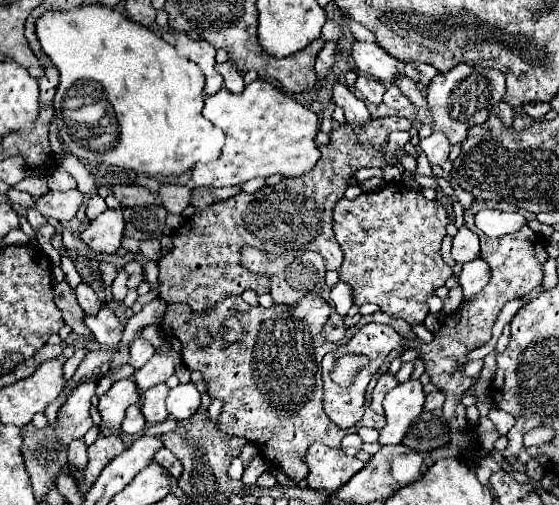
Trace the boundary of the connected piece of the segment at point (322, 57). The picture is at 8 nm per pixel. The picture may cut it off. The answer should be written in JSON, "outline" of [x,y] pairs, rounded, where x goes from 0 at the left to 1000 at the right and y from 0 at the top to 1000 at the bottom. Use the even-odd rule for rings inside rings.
{"outline":[[[583,83],[567,109],[562,131],[565,147],[571,150],[571,158],[574,158],[574,162],[578,162],[581,147],[589,147],[592,131],[596,131],[596,123],[599,123],[599,115],[596,115],[596,111],[599,111],[599,85]]]}

